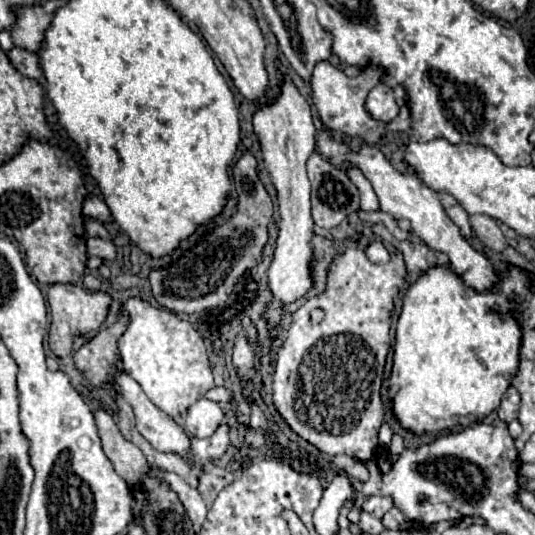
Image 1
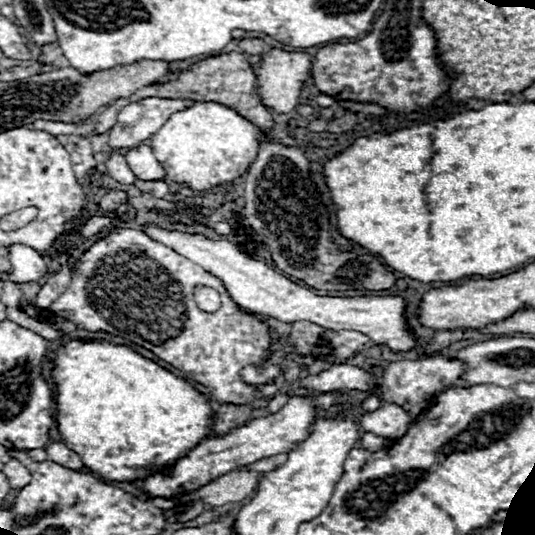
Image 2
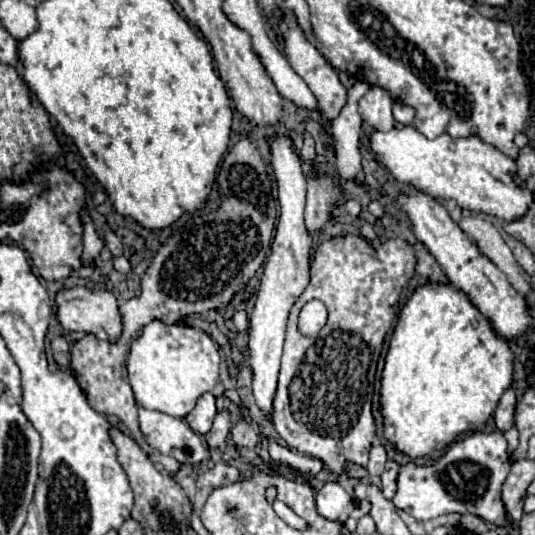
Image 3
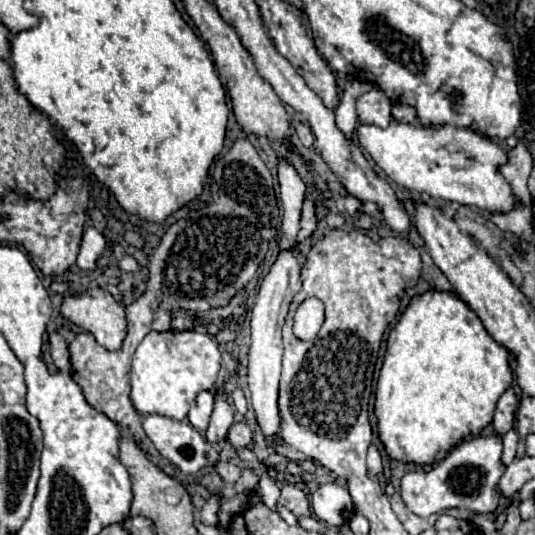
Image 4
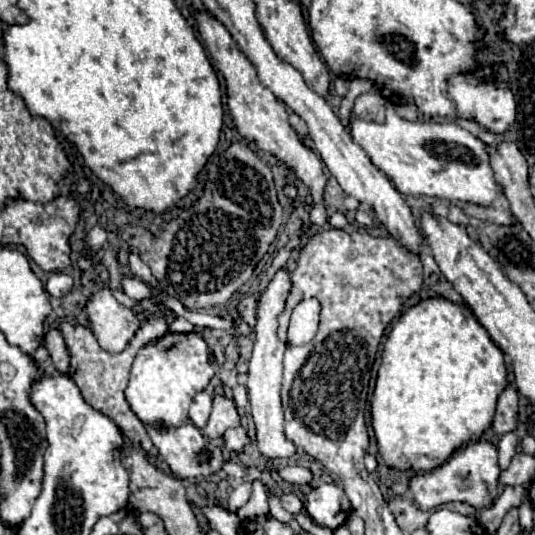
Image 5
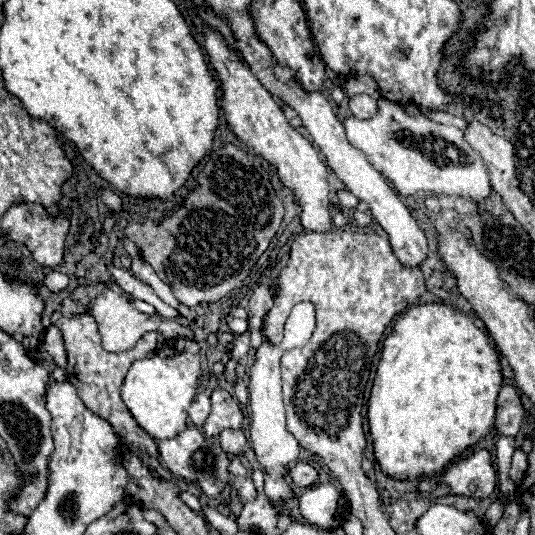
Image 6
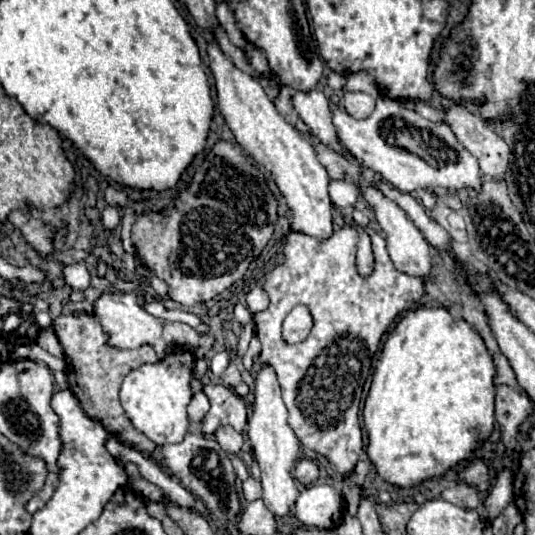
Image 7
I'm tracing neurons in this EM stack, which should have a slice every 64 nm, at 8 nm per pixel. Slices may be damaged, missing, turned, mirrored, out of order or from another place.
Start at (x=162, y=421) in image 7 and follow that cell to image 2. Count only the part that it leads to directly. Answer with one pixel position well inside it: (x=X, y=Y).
(x=201, y=147)

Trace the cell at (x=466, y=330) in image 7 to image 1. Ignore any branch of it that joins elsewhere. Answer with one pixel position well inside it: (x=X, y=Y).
(x=457, y=351)

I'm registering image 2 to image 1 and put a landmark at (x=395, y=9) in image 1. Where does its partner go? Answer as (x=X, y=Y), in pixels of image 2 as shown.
(x=478, y=465)

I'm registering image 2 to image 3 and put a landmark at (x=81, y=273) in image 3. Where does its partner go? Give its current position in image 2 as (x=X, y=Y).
(x=317, y=87)

